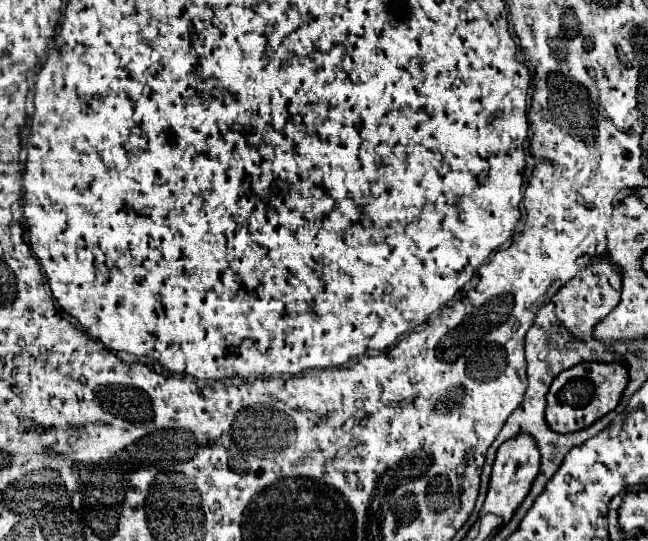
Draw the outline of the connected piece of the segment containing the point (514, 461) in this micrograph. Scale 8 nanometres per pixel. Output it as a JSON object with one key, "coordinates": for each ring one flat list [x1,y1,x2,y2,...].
{"coordinates":[[518,435,512,441,506,441,500,445,496,453,496,461,492,467,492,477,488,485,488,495,482,507,482,513,496,513,498,517,508,523,512,519,512,513,520,507,524,497,528,495,528,489,532,487,532,481,540,469,540,453,530,435]]}

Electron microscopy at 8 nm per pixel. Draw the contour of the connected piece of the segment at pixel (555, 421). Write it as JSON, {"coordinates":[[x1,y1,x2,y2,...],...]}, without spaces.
{"coordinates":[[580,363,560,373,546,395,546,423,556,433,574,433,614,411,628,383,628,369,620,363]]}

